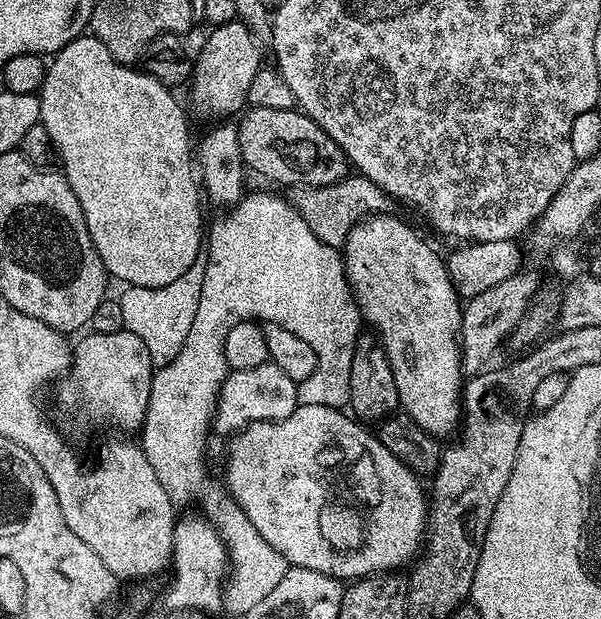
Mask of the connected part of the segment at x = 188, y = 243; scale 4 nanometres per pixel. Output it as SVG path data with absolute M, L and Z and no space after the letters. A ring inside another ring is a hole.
M83 34L77 36L72 42L68 42L68 46L64 46L59 52L53 53L52 59L49 61L46 77L42 83L42 91L38 96L40 102L40 114L42 115L41 123L48 130L52 142L58 151L61 171L64 173L66 180L72 186L72 194L76 194L76 198L80 202L80 210L84 210L84 222L88 226L88 234L92 238L92 242L96 246L96 250L100 254L100 258L104 262L107 273L111 277L114 276L118 280L123 280L123 285L133 286L135 288L159 288L160 286L168 286L168 282L176 282L176 278L180 278L180 274L184 274L184 270L188 270L196 262L196 258L203 255L204 252L204 224L202 228L202 204L203 197L200 195L200 180L196 175L196 160L192 155L192 140L190 144L190 124L186 121L186 112L182 109L182 104L177 100L175 93L166 84L161 84L156 78L152 78L148 73L139 70L137 67L121 64L116 58L112 58L112 54L108 54L108 46L104 46L104 42L100 42L92 34Z

